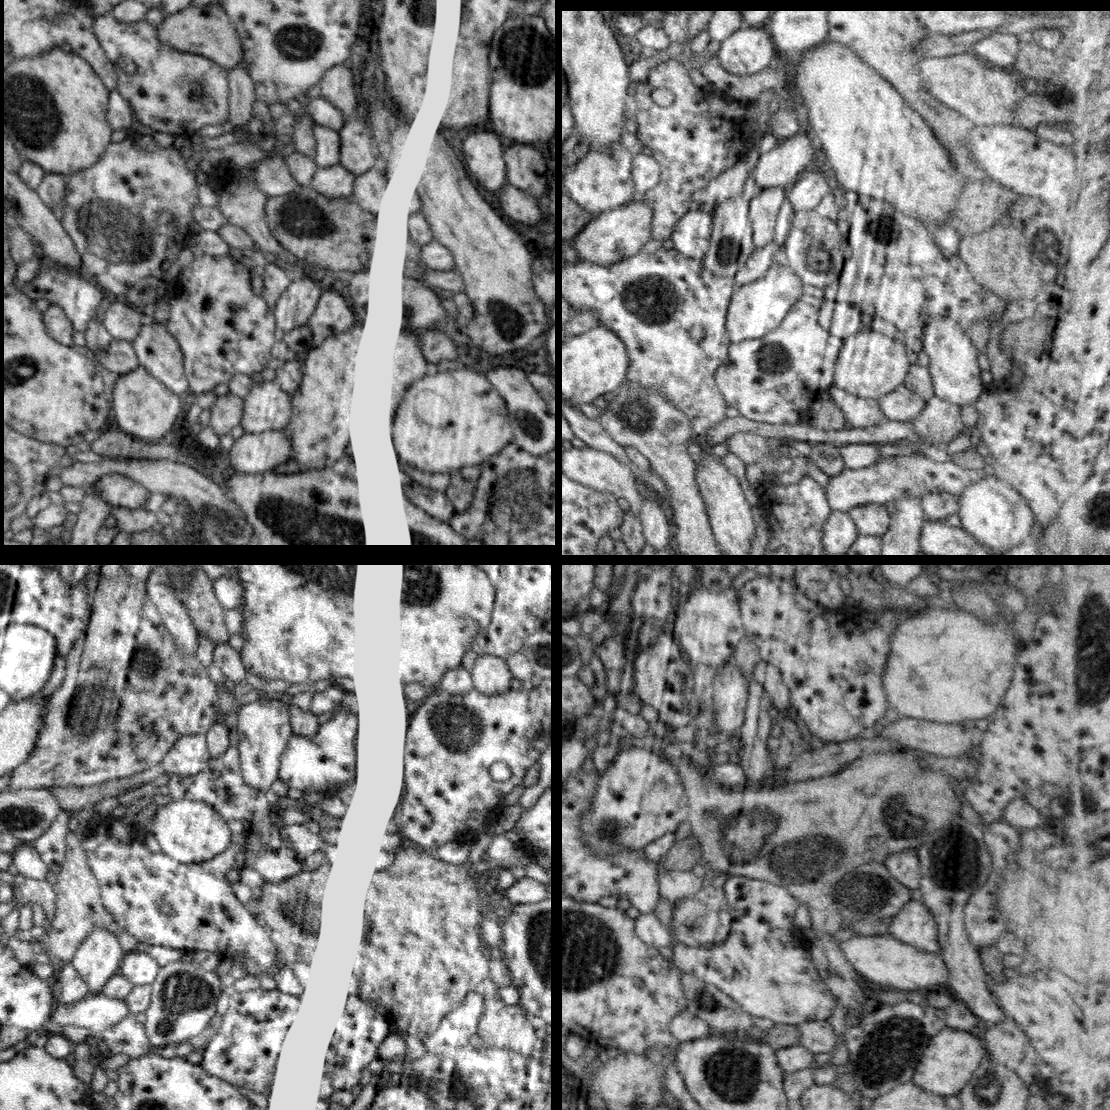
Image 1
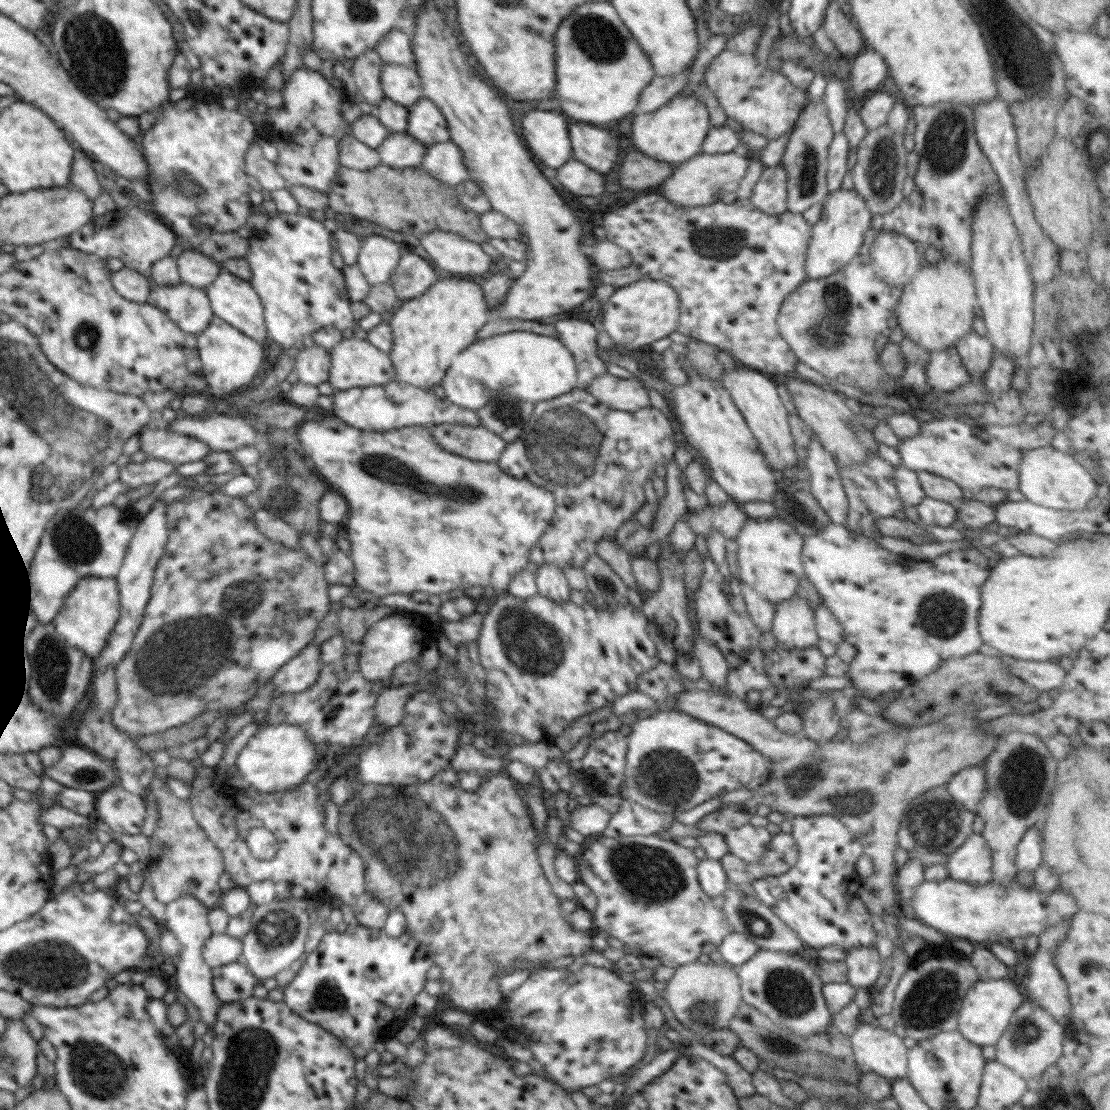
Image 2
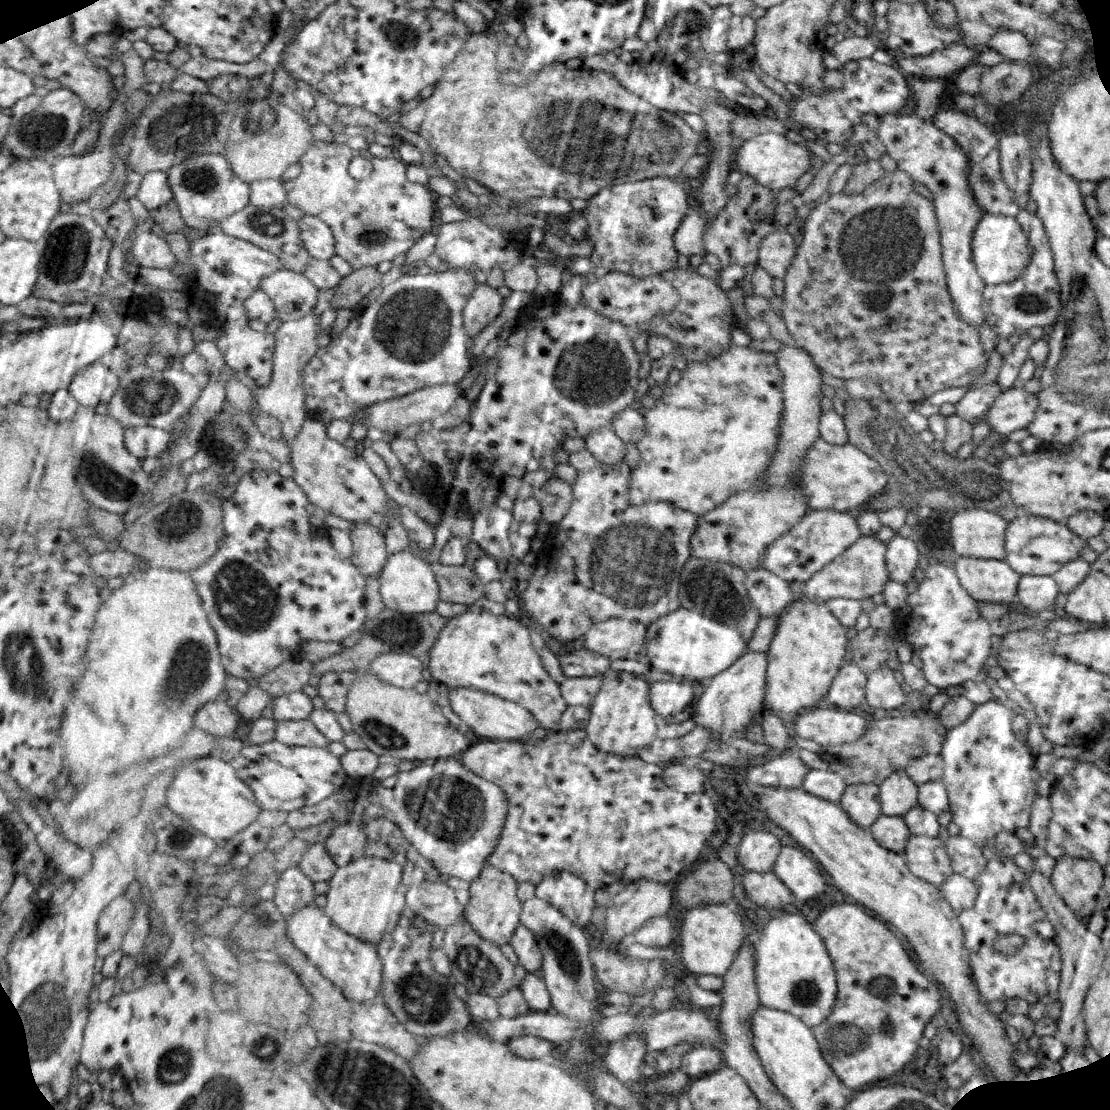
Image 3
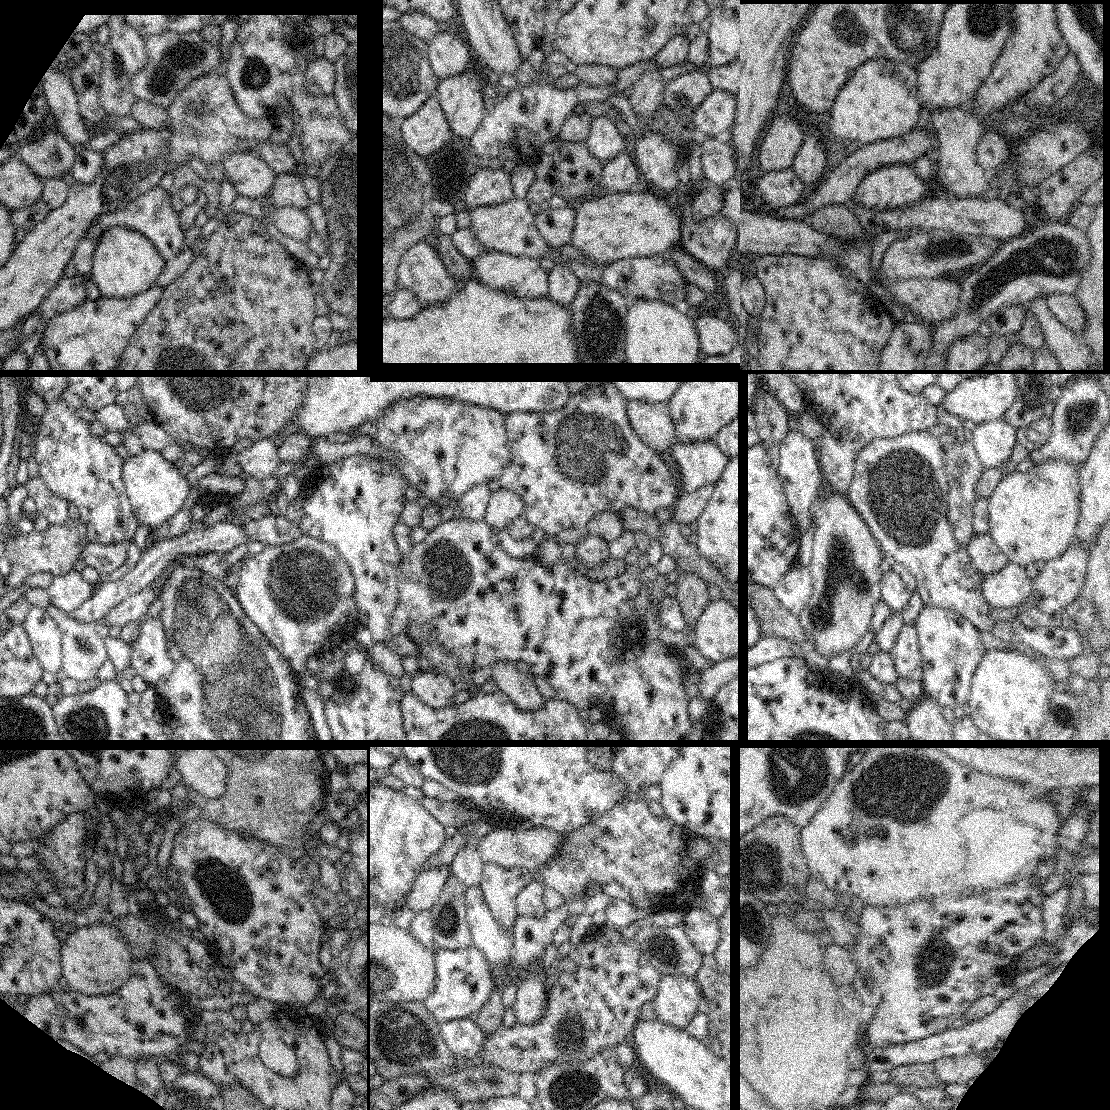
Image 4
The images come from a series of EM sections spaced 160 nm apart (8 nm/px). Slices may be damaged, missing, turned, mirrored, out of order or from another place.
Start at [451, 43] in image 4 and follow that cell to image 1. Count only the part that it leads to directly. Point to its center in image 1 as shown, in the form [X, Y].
[123, 322]

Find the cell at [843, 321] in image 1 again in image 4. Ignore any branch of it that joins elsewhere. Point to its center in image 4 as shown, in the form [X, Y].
[995, 442]

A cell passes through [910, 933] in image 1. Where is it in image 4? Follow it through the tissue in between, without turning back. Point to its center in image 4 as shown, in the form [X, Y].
[678, 1000]

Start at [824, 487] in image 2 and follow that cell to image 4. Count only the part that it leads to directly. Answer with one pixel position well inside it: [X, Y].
[793, 591]

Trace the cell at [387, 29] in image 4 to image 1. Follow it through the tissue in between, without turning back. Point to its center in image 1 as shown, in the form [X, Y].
[121, 358]

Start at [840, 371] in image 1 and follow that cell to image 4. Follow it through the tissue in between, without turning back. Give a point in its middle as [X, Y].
[1033, 517]

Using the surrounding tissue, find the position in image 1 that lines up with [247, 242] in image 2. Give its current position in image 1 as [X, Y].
[175, 284]

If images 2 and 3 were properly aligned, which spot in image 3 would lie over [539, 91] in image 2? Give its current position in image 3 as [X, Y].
[825, 914]

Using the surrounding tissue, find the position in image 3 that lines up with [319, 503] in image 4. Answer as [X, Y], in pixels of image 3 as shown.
[705, 295]

